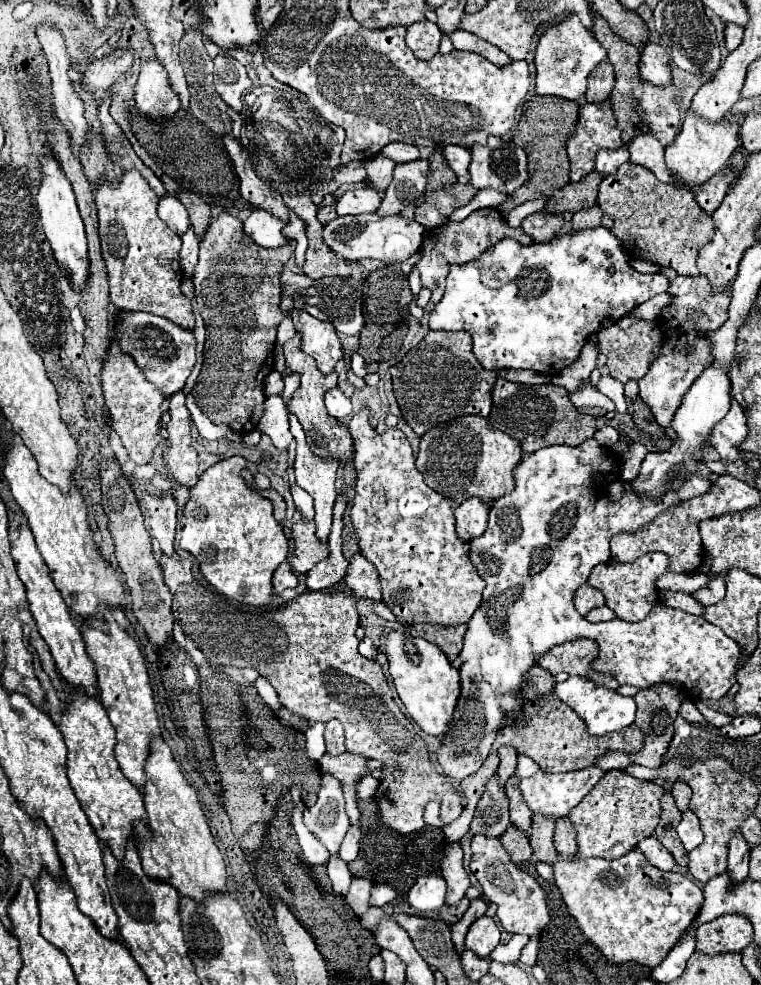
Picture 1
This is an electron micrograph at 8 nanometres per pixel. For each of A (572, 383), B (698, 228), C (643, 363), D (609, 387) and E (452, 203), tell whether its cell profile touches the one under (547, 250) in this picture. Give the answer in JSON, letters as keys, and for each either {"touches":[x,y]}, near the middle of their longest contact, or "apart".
{"A":{"touches":[572,362]},"B":{"touches":[620,243]},"C":{"touches":[606,325]},"D":"apart","E":"apart"}

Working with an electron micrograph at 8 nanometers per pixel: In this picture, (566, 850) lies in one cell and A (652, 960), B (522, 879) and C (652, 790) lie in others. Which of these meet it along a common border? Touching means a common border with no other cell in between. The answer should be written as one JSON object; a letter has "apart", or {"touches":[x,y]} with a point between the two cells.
{"A":{"touches":[568,859]},"B":"apart","C":{"touches":[575,835]}}

